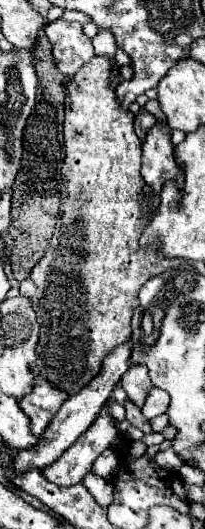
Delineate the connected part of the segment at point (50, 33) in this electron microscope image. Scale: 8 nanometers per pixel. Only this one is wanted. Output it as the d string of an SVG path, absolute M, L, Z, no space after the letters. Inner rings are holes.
M63 18L45 26L45 34L53 46L57 70L73 76L85 62L95 56L91 38L81 32L81 24L65 22Z

